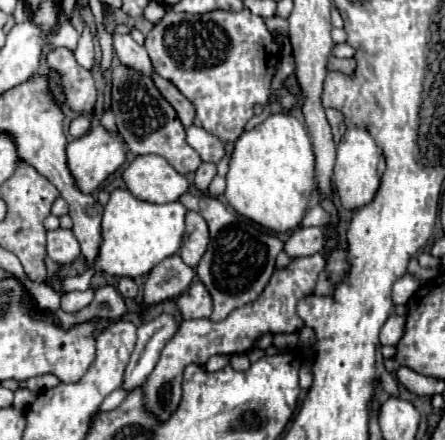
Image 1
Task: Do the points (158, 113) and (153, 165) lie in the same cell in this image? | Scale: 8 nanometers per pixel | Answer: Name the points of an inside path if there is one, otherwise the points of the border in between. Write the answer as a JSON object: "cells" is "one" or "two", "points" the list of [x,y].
{"cells":"two","points":[[132,157],[149,154],[159,155],[164,157],[178,173],[188,176]]}

